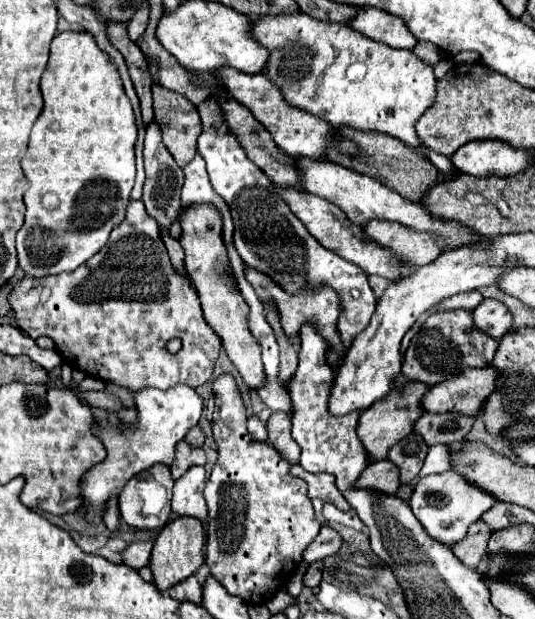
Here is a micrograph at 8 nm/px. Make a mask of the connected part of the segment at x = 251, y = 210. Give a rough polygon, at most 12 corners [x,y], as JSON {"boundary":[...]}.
{"boundary":[[199,107],[197,151],[245,265],[295,293],[331,285],[349,349],[375,311],[367,275],[323,249]]}

